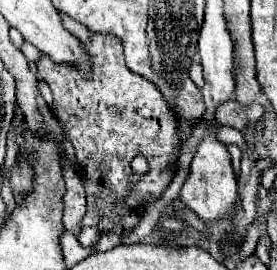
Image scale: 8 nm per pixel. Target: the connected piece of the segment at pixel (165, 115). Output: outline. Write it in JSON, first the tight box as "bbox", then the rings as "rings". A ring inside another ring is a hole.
{"bbox":[37,32,181,240],"rings":[[[91,32],[83,48],[91,58],[89,78],[83,78],[77,66],[57,64],[49,56],[37,60],[37,76],[49,82],[53,92],[53,116],[59,126],[67,130],[69,142],[75,148],[75,160],[81,162],[87,192],[87,214],[81,226],[99,228],[103,234],[117,232],[119,238],[125,240],[175,176],[173,164],[177,162],[181,144],[179,126],[161,90],[125,66],[119,38]],[[135,156],[147,158],[149,170],[145,174],[131,170]]]}

